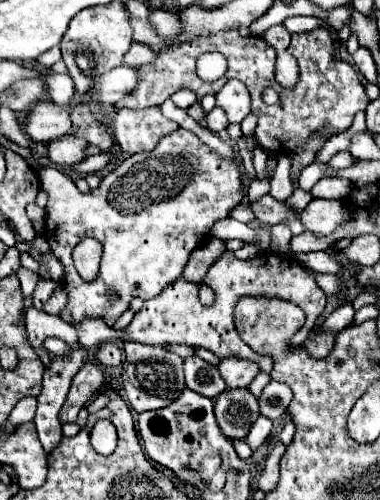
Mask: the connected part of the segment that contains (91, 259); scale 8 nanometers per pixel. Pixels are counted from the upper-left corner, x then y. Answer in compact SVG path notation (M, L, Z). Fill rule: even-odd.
M84 238L74 248L74 266L86 282L92 282L98 274L102 258L102 246L94 238Z

